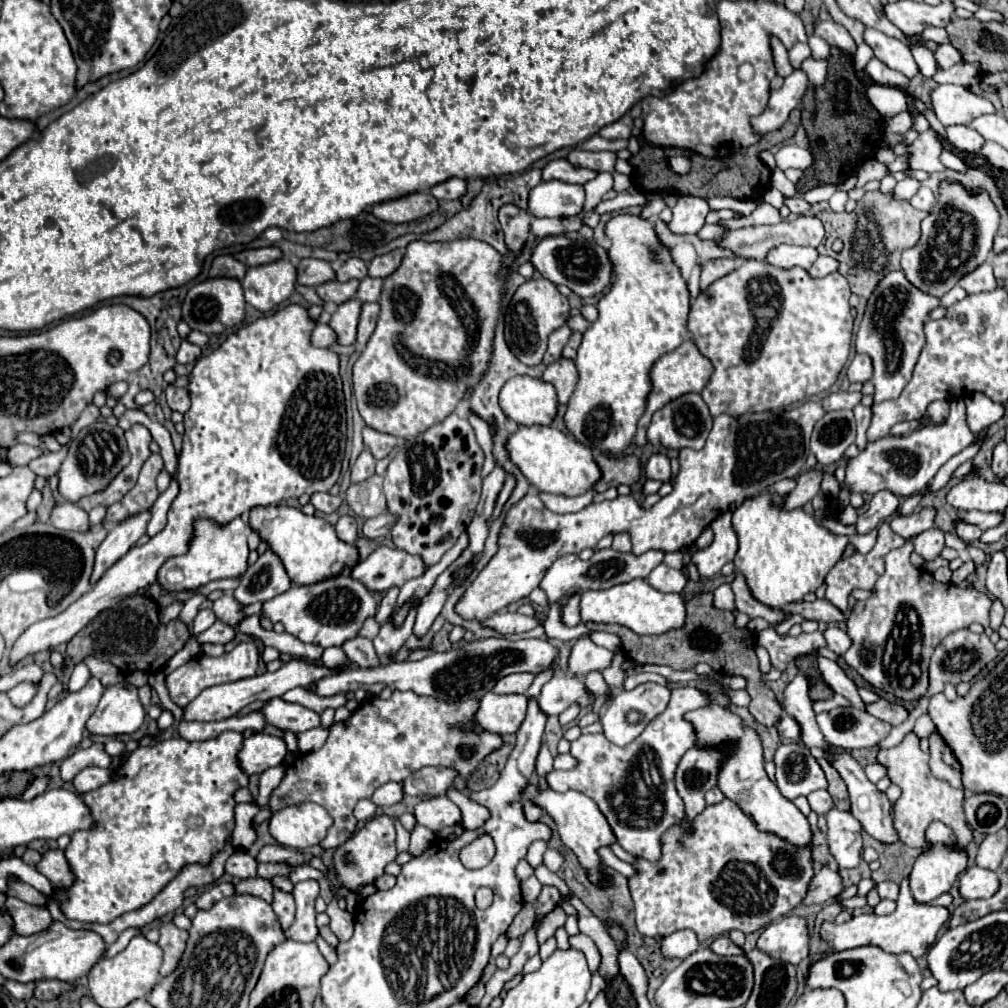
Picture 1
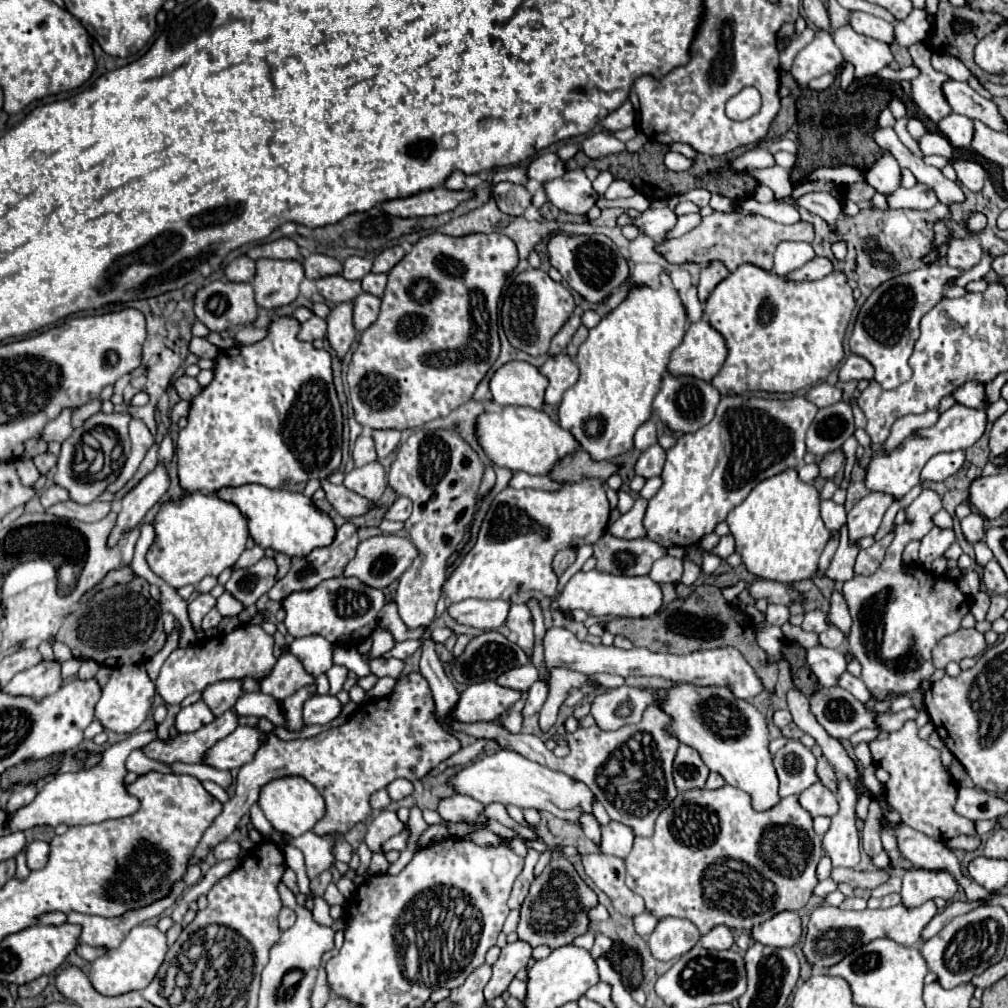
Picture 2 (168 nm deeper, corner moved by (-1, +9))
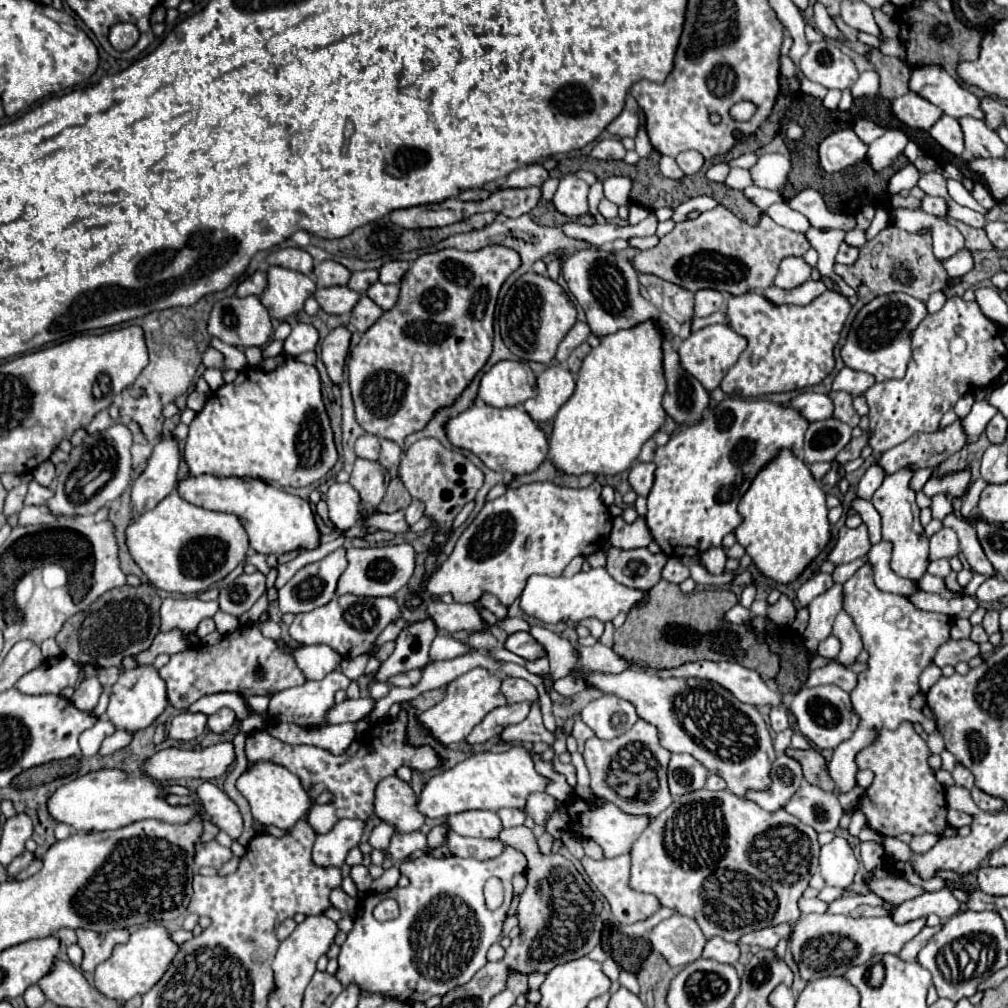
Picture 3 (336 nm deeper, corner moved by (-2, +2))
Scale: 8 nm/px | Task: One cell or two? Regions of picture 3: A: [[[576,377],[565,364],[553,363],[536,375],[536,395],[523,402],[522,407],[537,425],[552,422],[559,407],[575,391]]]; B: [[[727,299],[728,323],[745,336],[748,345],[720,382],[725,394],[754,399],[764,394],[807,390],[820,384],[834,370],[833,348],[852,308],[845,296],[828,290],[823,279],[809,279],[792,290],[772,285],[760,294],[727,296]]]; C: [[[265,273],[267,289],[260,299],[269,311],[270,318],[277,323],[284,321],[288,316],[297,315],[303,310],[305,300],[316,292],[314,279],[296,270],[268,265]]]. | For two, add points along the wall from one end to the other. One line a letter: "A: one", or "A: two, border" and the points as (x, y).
A: one
B: two, border (827, 290), (825, 289), (805, 305), (773, 305), (760, 294)
C: one

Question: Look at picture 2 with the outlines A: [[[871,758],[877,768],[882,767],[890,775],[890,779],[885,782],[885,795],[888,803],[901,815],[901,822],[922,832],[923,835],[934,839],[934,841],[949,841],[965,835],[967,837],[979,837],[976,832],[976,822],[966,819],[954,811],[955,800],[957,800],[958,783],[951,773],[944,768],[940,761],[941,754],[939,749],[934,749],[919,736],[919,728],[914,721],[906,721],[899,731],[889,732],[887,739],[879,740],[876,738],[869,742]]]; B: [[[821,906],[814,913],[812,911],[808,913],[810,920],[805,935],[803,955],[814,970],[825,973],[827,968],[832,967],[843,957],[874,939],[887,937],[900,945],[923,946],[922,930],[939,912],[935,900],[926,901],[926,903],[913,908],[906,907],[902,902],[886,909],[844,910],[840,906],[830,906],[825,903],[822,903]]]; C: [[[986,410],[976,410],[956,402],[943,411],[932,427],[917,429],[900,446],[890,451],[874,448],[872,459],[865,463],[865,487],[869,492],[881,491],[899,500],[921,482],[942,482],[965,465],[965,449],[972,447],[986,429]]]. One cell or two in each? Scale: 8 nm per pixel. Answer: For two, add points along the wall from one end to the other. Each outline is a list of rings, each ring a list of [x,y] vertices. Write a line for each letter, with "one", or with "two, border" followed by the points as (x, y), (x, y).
A: one
B: one
C: two, border (964, 450), (940, 451), (934, 454), (921, 468), (921, 481)

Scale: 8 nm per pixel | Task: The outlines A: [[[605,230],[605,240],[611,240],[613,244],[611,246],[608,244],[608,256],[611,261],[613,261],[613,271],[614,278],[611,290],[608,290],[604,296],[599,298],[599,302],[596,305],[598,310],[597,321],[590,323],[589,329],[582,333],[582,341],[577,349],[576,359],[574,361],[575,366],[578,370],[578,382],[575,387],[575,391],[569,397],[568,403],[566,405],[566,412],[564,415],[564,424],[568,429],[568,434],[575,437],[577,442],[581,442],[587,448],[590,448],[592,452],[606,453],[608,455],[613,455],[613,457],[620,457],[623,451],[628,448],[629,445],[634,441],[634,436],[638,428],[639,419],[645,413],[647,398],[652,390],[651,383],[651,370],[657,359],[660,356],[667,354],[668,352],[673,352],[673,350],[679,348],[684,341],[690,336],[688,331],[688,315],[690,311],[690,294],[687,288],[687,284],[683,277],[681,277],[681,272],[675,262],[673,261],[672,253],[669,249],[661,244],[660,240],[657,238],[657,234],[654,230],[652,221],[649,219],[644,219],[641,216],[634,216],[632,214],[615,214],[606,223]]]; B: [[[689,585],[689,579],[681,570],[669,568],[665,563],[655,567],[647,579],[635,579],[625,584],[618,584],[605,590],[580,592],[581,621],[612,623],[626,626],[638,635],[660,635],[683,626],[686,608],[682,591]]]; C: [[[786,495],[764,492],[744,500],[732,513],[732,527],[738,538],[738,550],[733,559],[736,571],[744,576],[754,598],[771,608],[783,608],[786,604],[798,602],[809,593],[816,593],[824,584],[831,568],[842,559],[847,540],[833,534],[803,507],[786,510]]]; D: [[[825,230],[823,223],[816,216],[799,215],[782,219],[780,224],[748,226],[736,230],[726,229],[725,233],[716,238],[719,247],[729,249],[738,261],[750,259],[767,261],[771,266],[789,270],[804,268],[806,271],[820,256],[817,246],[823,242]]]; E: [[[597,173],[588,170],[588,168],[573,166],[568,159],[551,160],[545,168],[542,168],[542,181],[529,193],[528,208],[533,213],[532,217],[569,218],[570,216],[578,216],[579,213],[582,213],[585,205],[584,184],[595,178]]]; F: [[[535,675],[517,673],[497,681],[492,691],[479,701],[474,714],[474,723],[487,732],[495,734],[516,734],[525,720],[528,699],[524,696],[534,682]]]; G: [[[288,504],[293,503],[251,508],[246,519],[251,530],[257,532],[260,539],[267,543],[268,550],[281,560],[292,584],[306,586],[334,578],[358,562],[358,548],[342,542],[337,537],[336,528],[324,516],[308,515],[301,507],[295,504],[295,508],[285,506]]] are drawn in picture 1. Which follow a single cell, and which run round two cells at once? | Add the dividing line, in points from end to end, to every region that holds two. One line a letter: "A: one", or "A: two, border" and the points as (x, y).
A: one
B: two, border (646, 579), (656, 589), (665, 592), (681, 593)
C: one
D: two, border (816, 249), (808, 245), (781, 243), (768, 252), (766, 260)
E: two, border (542, 181), (559, 179), (583, 185)
F: two, border (491, 691), (500, 694), (523, 694)
G: one

